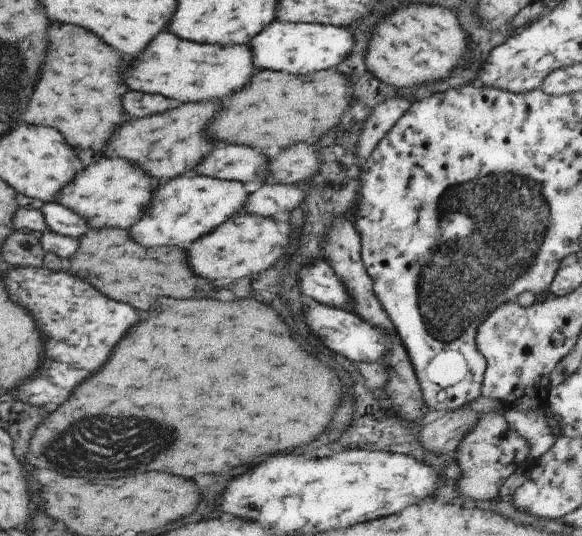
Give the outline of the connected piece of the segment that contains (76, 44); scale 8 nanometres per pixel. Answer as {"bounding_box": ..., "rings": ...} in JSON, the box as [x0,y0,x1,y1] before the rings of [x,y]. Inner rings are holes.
{"bounding_box":[22,26,126,152],"rings":[[[54,26],[48,28],[46,32],[48,48],[44,52],[44,64],[40,66],[38,82],[36,88],[22,110],[22,120],[26,124],[42,124],[56,128],[68,144],[74,148],[90,148],[92,152],[100,152],[102,142],[110,138],[110,132],[126,118],[122,108],[120,108],[120,96],[126,92],[126,88],[120,82],[118,68],[126,66],[126,60],[110,50],[106,44],[102,44],[94,34],[82,28],[72,28],[72,26]]]}

